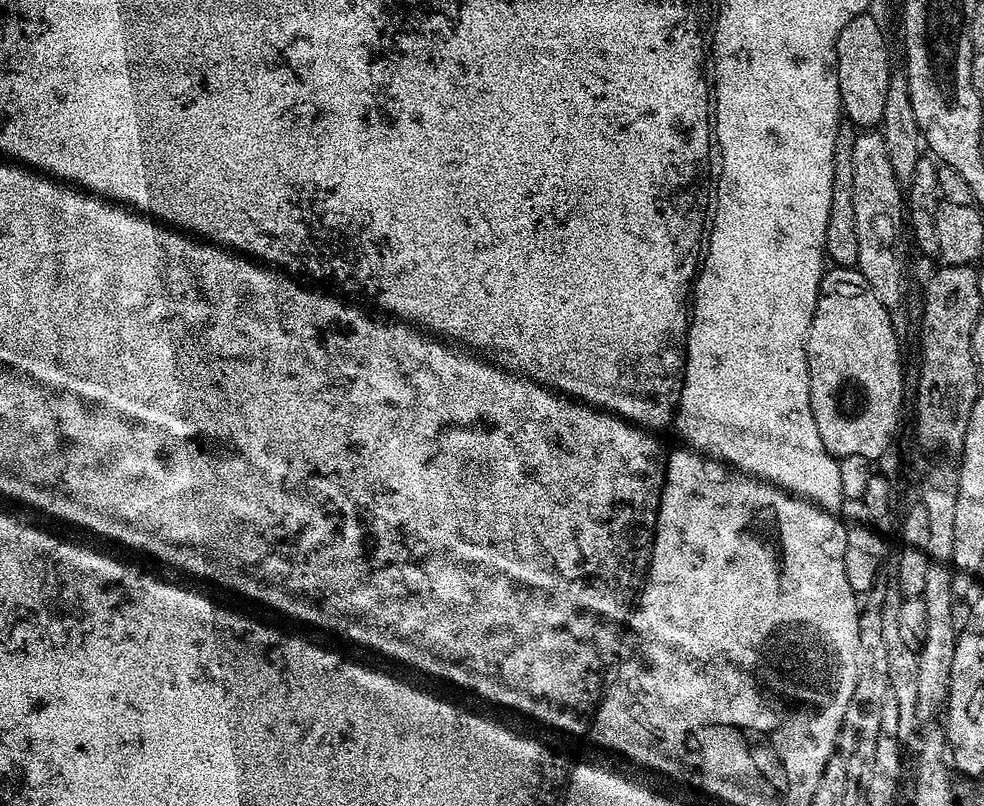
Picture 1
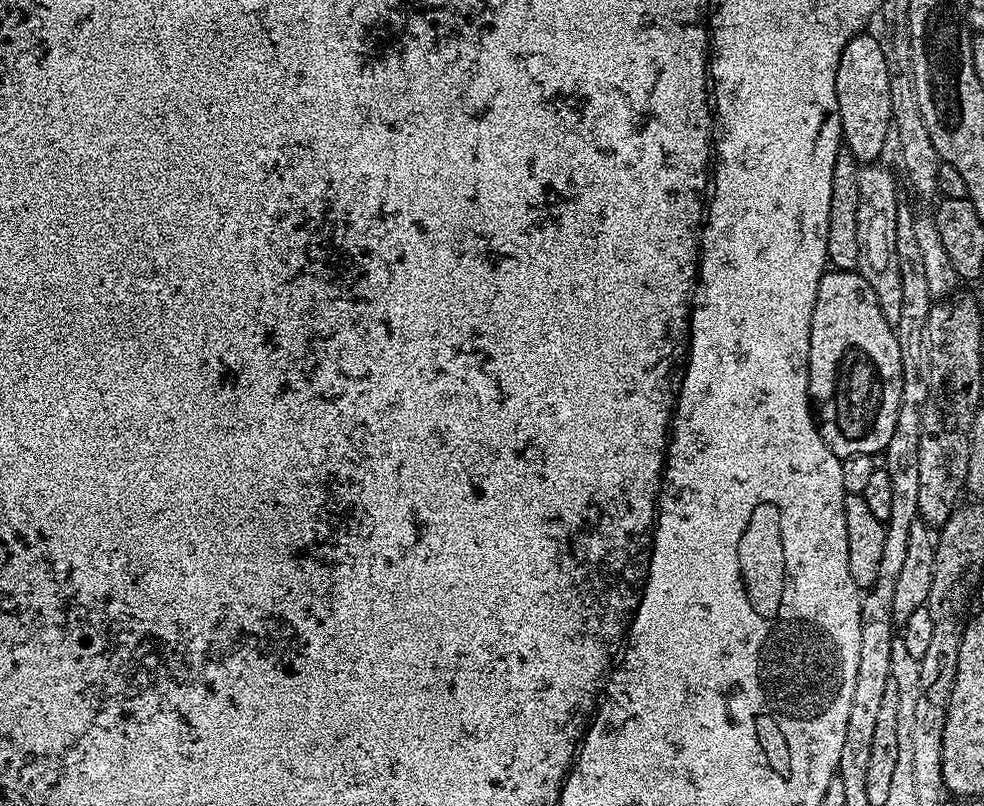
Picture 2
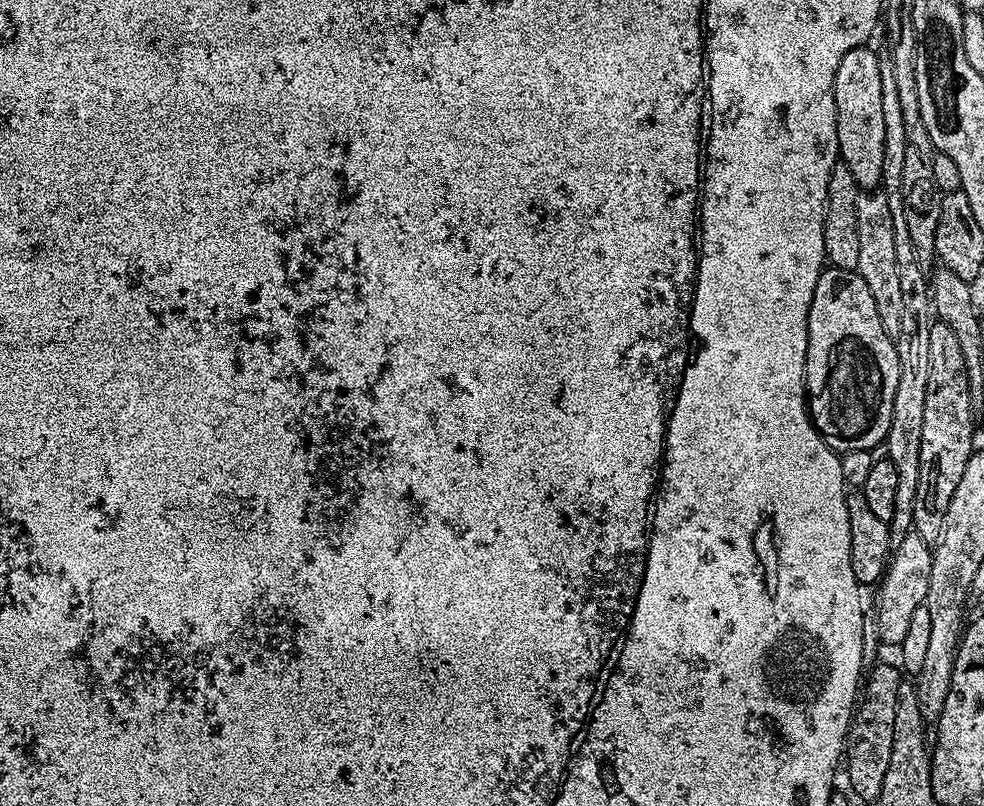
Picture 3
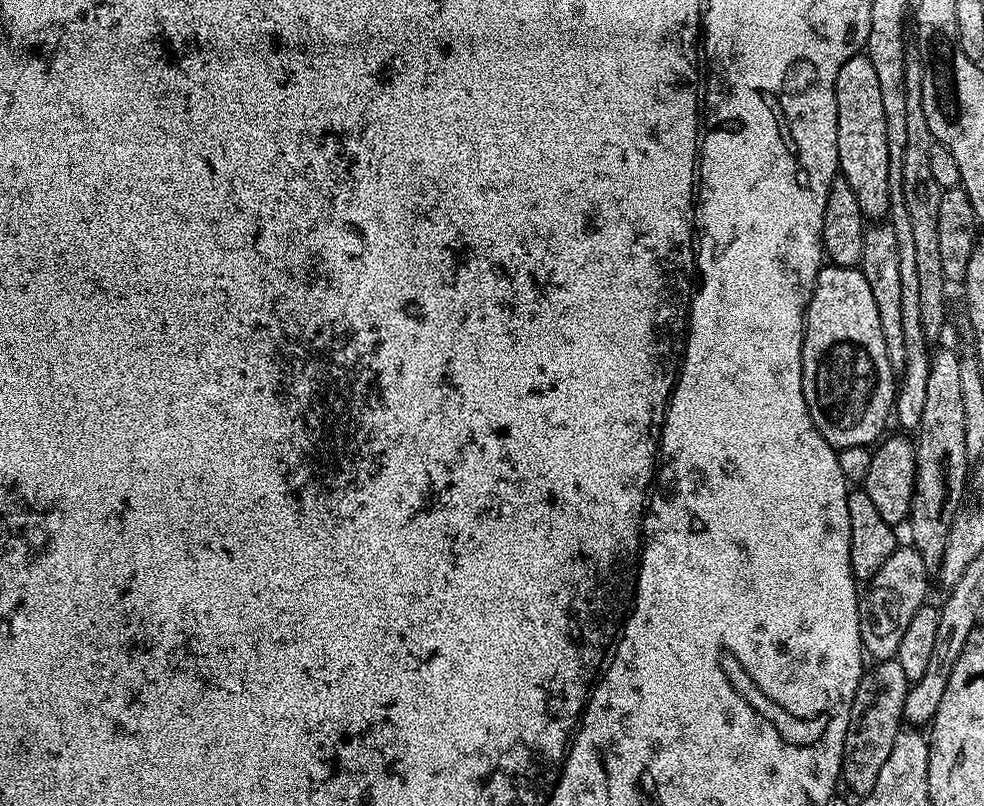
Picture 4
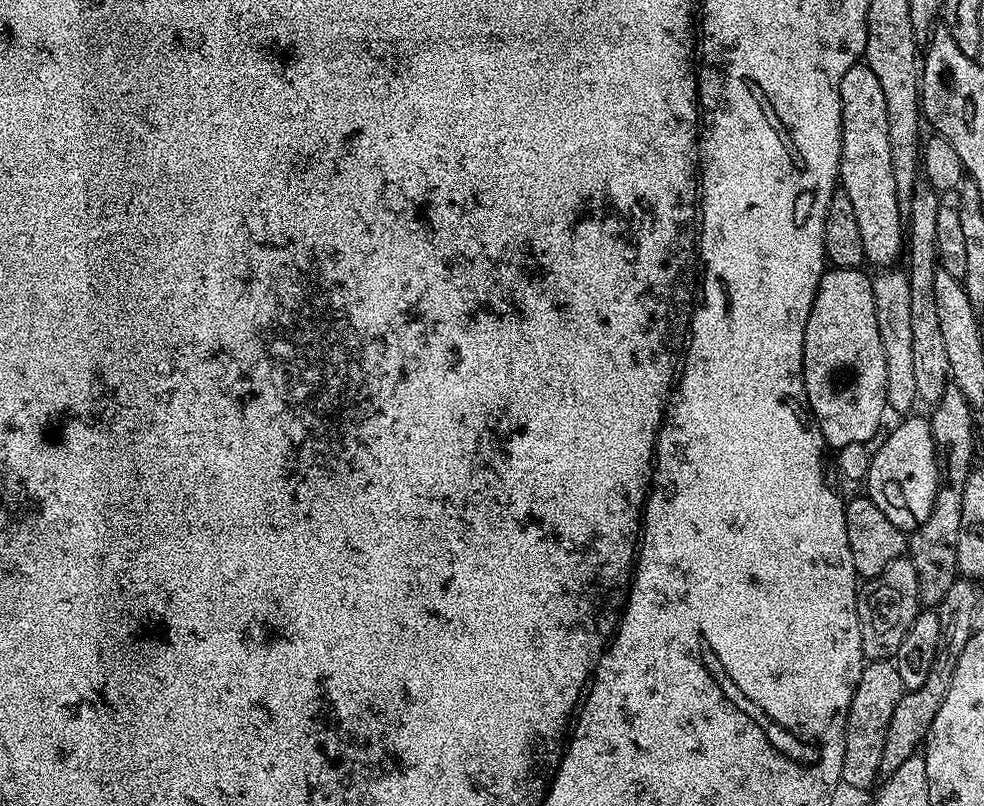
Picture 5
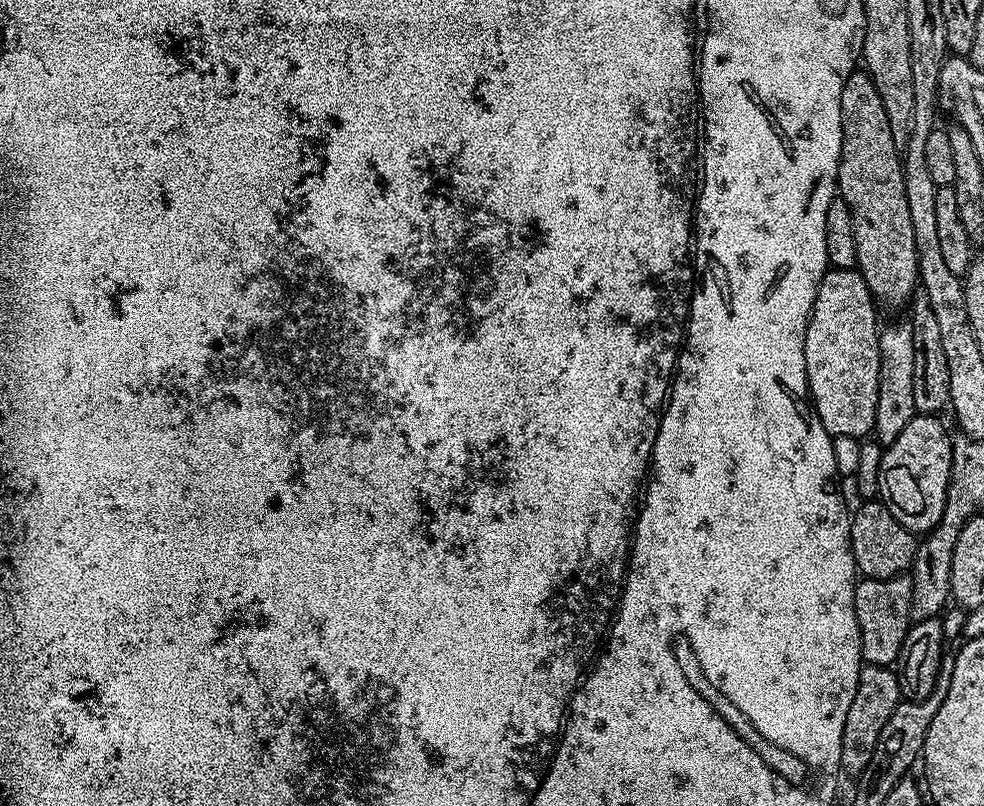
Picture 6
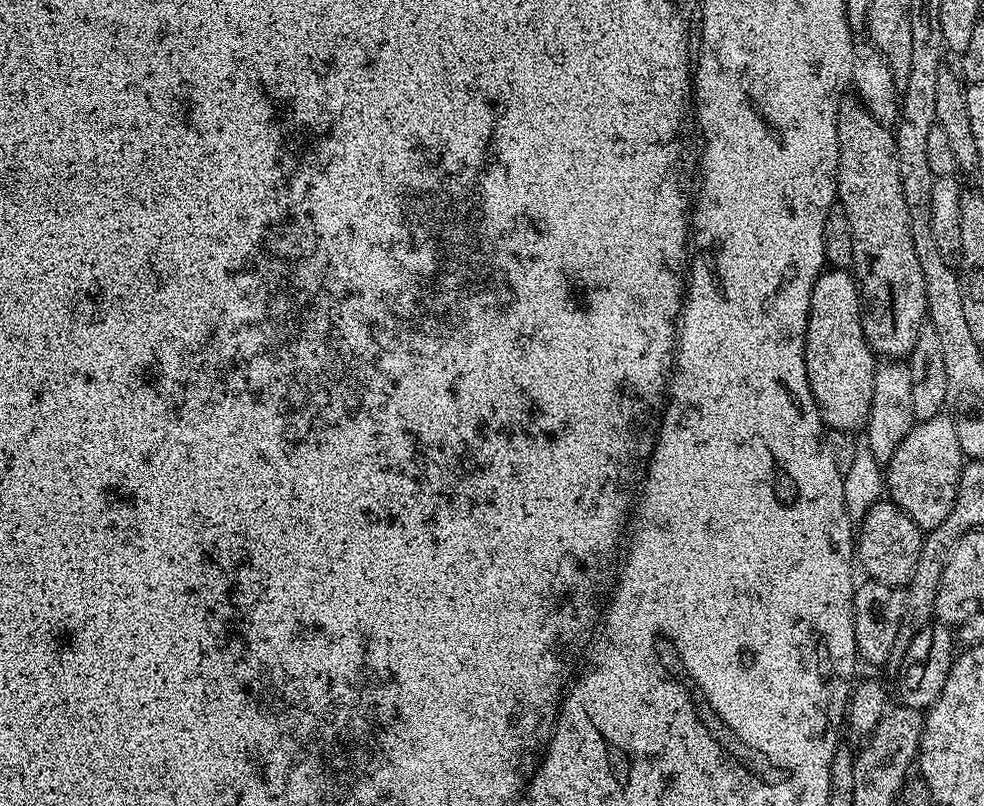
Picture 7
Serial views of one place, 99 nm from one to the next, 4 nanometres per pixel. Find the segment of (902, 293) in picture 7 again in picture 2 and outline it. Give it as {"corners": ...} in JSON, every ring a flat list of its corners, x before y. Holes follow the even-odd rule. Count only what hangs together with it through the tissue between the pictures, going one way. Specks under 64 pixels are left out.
{"corners":[[861,34,846,42,838,62,836,93,843,147,851,150,861,162,876,162,884,152,884,143,890,140,892,107,890,106,890,74,886,74,886,57,875,35]]}

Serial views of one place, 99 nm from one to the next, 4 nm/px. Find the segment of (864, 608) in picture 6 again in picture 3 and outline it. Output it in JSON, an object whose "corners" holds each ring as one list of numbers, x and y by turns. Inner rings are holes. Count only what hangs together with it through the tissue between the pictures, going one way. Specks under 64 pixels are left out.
{"corners":[[915,530,903,536,892,550,888,567,884,569,876,592,876,634,881,645,899,646,906,638,906,630,918,606,926,603,930,590,930,570,932,569,933,545,928,544]]}

